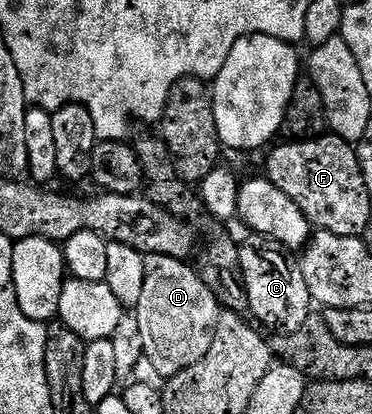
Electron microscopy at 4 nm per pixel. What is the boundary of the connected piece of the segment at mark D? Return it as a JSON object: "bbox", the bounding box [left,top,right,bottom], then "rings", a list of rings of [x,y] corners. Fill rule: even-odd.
{"bbox":[136,253,219,379],"rings":[[[155,253],[146,257],[144,292],[136,310],[138,337],[142,340],[144,357],[163,379],[177,378],[208,355],[219,312],[217,295],[203,283],[201,272],[193,264]]]}

